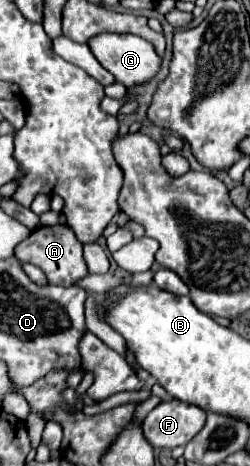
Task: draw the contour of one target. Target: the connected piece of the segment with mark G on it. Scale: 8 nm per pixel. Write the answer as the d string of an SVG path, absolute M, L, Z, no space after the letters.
M98 34L88 42L90 50L94 52L96 60L114 74L114 78L124 84L126 88L136 88L136 86L144 86L148 84L162 68L162 58L158 56L156 48L152 42L144 40L142 36L136 34Z

